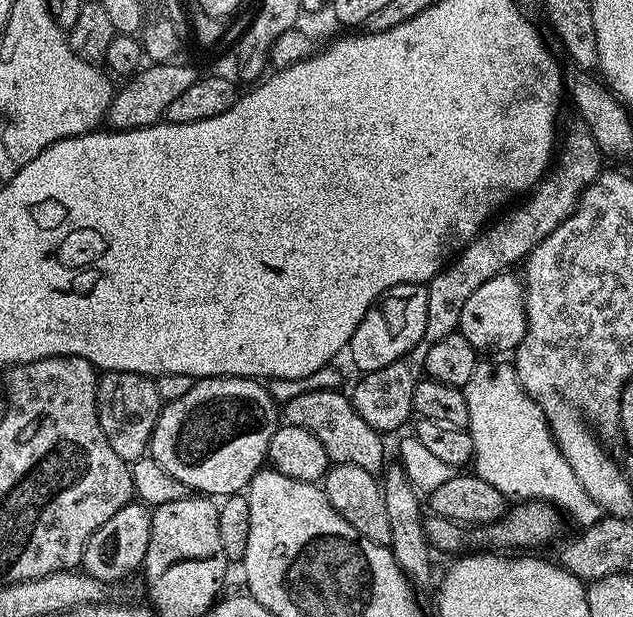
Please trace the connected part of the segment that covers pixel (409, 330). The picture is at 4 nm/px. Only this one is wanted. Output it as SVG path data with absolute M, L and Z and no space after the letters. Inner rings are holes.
M403 284L396 286L381 295L373 307L363 316L359 328L355 328L355 336L351 336L347 354L353 357L358 371L368 372L387 368L387 364L397 362L412 352L415 344L423 336L427 328L427 289L421 284Z

